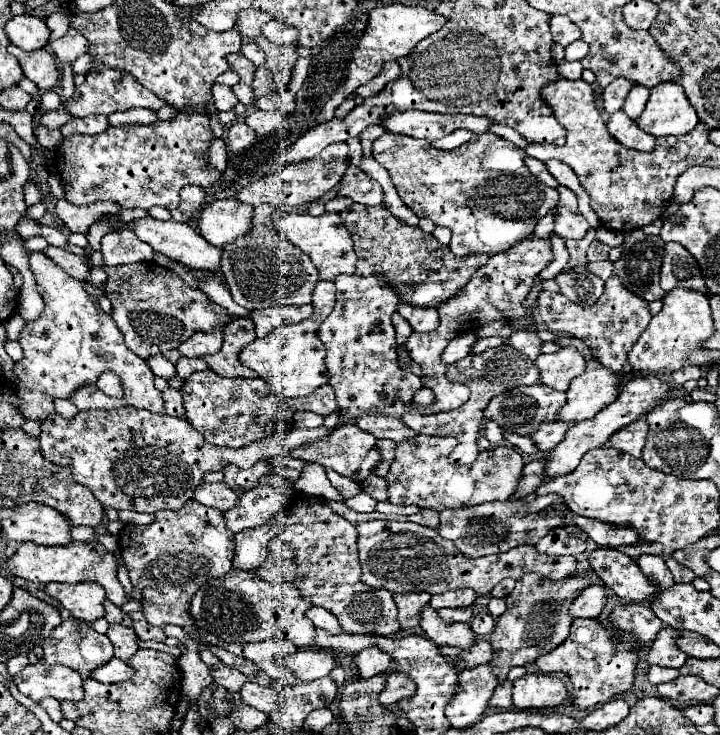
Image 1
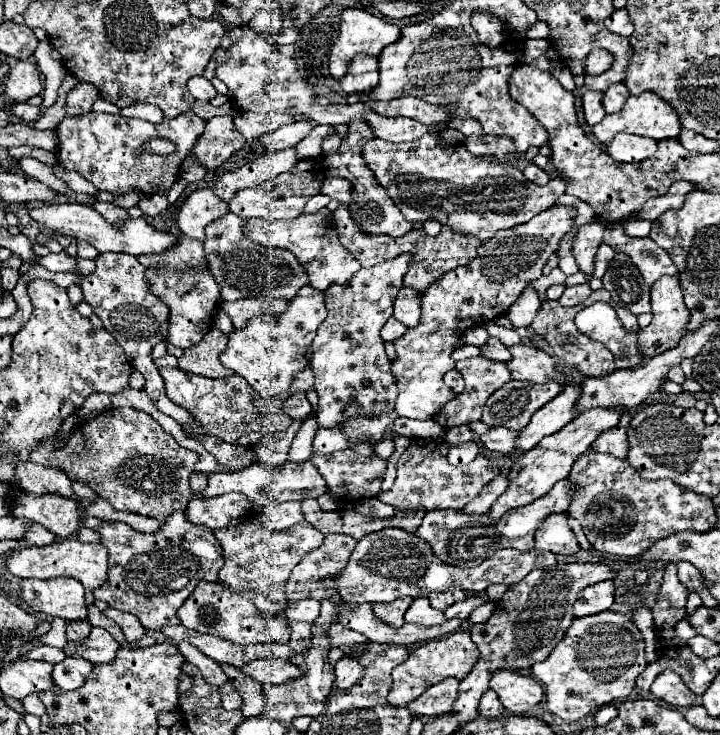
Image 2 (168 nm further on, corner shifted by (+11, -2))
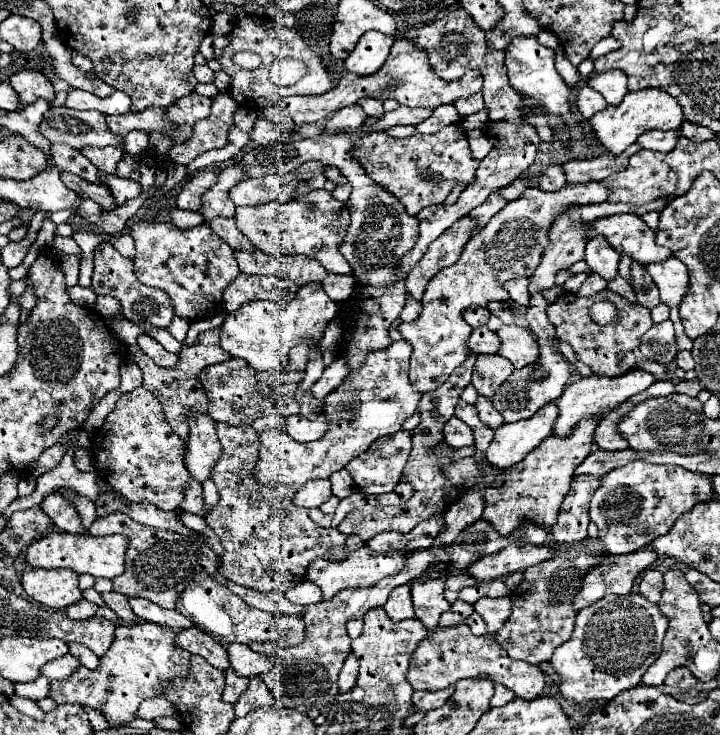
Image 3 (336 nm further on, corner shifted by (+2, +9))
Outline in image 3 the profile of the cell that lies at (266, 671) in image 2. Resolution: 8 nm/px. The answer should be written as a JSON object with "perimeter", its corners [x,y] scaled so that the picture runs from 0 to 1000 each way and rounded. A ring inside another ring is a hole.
{"perimeter":[[[319,876],[317,895],[319,895],[319,906],[325,909],[325,914],[331,914],[331,920],[342,920],[342,922],[369,917],[383,903],[381,895],[350,887],[350,882],[342,876]]]}

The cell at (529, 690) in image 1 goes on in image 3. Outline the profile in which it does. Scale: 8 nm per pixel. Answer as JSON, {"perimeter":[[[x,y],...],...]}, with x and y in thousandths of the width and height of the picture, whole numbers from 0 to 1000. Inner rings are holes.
{"perimeter":[[[647,849],[631,854],[606,854],[597,865],[592,865],[569,893],[569,909],[564,914],[564,925],[575,939],[611,939],[642,922],[664,922],[675,917],[683,928],[700,931],[719,950],[728,952],[742,952],[753,947],[758,936],[758,922],[747,906],[711,898],[689,876],[683,863],[658,865]]]}

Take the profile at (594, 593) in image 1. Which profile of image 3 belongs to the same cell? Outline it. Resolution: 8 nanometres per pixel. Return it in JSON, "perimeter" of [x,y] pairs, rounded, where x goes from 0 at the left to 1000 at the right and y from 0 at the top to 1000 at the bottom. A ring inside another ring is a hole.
{"perimeter":[[[892,746],[881,754],[858,756],[850,765],[836,765],[822,773],[808,795],[797,816],[797,830],[822,824],[828,816],[839,814],[842,808],[872,808],[883,784],[900,773],[914,756],[903,751],[903,746]]]}

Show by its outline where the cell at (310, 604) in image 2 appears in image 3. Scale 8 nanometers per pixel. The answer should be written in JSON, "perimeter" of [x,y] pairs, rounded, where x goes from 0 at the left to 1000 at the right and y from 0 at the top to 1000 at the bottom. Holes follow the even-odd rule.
{"perimeter":[[[422,789],[422,792],[411,795],[408,800],[397,803],[397,814],[400,814],[403,819],[408,819],[408,822],[431,824],[431,822],[442,822],[442,819],[447,816],[447,803],[444,803],[439,795]]]}

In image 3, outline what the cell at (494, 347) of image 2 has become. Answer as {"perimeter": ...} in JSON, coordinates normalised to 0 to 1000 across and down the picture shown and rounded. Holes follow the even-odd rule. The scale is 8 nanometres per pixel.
{"perimeter":[[[667,444],[653,457],[653,476],[658,482],[692,482],[694,471],[697,471],[697,463],[692,460],[692,454],[675,444]]]}

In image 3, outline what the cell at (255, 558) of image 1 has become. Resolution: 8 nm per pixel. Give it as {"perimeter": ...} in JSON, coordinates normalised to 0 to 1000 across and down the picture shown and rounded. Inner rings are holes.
{"perimeter":[[[431,653],[431,659],[422,659],[411,675],[408,675],[408,688],[417,691],[436,691],[450,686],[461,675],[458,669],[458,653]]]}

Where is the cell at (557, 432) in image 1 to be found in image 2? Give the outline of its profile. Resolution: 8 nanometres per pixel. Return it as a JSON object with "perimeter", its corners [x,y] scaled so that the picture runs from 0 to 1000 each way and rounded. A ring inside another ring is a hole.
{"perimeter":[[[682,581],[674,592],[665,595],[665,600],[671,603],[674,611],[701,619],[701,616],[713,614],[715,595],[718,595],[718,586],[710,586],[710,584],[701,584],[701,581]]]}

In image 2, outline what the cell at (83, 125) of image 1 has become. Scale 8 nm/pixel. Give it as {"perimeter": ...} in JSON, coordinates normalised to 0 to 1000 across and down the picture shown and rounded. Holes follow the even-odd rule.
{"perimeter":[[[110,110],[93,129],[93,156],[115,156],[126,151],[129,135],[138,132],[138,121],[126,113]]]}

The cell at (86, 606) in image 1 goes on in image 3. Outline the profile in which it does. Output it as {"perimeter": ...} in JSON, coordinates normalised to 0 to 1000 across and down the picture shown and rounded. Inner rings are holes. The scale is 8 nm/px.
{"perimeter":[[[44,773],[31,784],[31,797],[36,808],[44,811],[50,819],[78,830],[89,830],[97,822],[114,816],[108,781],[97,773],[81,773],[81,776]]]}

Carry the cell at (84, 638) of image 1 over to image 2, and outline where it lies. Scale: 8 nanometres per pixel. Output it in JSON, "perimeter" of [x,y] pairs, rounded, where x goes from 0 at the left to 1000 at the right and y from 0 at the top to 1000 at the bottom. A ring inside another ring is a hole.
{"perimeter":[[[110,842],[110,845],[99,845],[93,850],[93,872],[118,872],[118,867],[124,864],[124,856],[126,856],[126,848],[121,842]]]}

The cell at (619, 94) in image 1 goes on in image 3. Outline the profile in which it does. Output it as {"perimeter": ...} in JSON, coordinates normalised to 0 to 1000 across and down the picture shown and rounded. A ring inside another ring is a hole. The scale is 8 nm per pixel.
{"perimeter":[[[808,117],[800,141],[803,141],[803,150],[808,152],[808,158],[811,158],[814,163],[822,161],[828,152],[836,152],[836,150],[844,144],[842,136],[836,133],[836,128],[828,125],[828,122],[819,120],[819,117]]]}

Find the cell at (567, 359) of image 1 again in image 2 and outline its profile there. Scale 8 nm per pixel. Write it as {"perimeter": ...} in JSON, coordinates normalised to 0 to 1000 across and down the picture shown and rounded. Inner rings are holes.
{"perimeter":[[[713,469],[707,472],[707,478],[710,488],[704,491],[704,499],[713,516],[757,521],[763,513],[768,513],[776,521],[782,521],[782,510],[771,502],[768,486],[763,486],[751,475],[735,469]]]}

